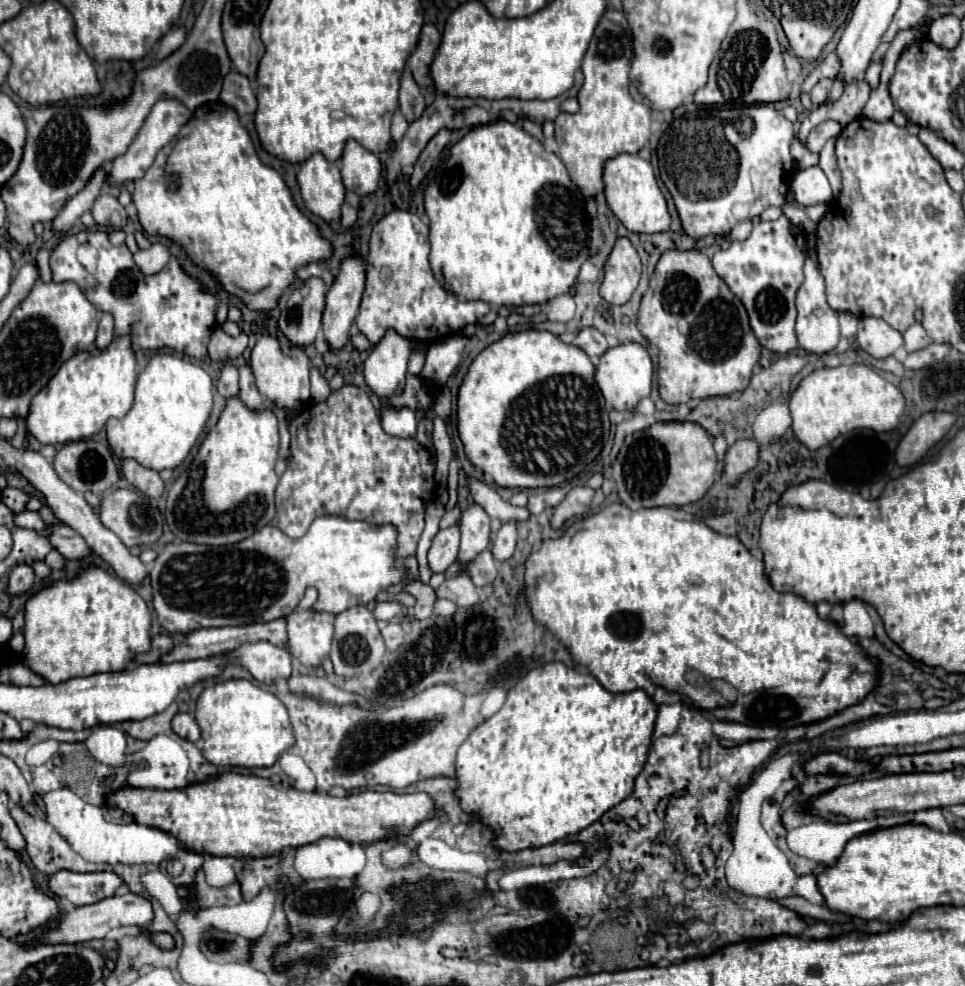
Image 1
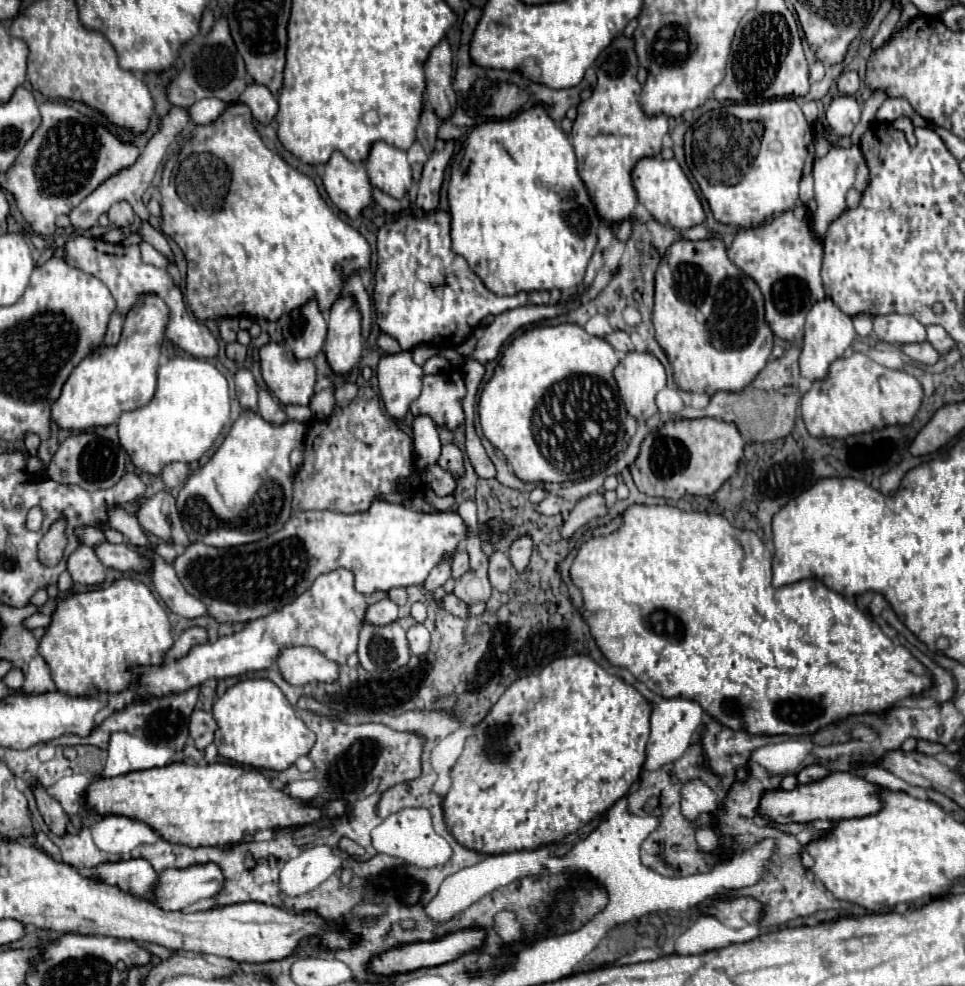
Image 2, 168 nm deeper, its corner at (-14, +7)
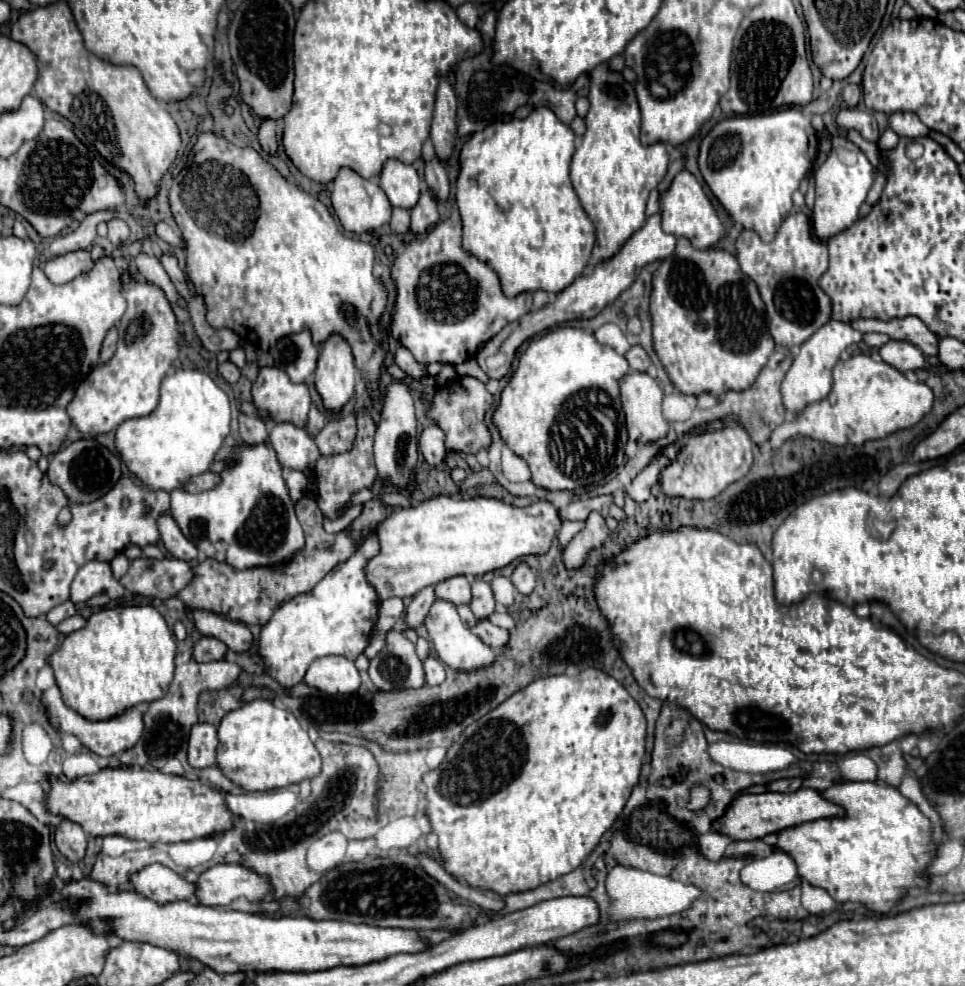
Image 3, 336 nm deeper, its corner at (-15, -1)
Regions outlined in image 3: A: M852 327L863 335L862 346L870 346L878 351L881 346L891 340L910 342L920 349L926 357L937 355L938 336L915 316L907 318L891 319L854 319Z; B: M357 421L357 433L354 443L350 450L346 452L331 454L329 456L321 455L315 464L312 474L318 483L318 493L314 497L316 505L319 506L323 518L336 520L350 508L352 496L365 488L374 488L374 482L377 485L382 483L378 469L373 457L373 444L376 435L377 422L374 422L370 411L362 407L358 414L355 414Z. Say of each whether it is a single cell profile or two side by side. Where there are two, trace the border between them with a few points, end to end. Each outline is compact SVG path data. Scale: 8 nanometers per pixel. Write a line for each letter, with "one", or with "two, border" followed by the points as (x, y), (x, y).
A: two, border (862, 334), (865, 332), (881, 332), (890, 338)
B: one

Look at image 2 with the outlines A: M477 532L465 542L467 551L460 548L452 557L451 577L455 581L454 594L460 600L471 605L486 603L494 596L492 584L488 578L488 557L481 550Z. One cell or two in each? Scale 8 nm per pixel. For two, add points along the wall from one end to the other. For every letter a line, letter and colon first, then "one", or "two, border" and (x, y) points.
A: two, border (467, 551), (468, 568), (455, 581)

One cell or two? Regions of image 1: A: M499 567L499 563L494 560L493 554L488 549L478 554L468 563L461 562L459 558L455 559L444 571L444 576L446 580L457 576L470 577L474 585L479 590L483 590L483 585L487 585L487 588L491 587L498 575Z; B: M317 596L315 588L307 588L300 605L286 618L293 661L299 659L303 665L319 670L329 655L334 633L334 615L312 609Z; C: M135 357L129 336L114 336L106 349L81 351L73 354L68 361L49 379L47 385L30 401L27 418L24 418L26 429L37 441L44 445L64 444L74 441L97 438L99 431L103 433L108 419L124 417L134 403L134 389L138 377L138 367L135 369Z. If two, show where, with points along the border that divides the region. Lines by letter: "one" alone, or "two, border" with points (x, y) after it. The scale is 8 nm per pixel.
A: one
B: one
C: one

